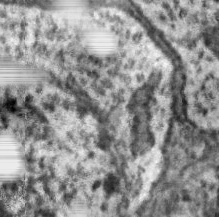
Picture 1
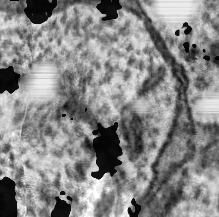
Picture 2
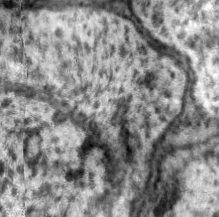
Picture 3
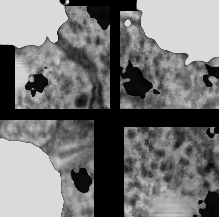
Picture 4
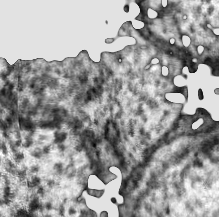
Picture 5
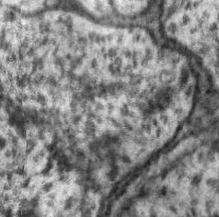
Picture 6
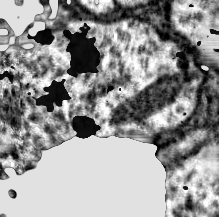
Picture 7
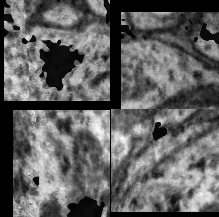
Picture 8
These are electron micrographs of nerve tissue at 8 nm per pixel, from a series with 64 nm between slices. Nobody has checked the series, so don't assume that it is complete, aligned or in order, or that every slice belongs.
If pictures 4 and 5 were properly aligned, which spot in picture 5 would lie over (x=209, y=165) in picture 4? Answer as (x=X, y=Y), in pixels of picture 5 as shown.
(x=89, y=141)

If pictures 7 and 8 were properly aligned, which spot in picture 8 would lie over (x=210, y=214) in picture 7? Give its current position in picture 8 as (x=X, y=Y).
(x=204, y=202)

